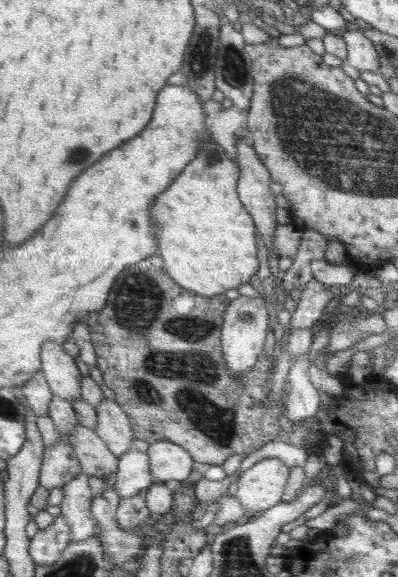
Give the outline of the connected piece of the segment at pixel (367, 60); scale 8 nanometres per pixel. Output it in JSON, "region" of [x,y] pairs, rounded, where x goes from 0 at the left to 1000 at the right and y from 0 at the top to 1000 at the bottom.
{"region":[[[910,52],[852,55],[872,80],[869,106],[907,123],[950,125],[955,102],[937,76],[912,61]]]}

